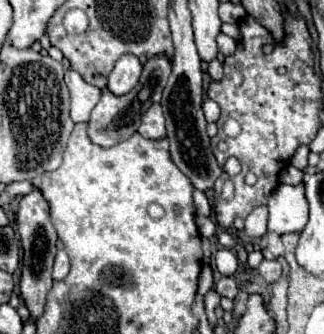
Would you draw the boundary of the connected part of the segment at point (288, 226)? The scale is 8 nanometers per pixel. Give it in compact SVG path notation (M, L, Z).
M277 186L269 202L269 230L277 234L301 232L307 224L307 200L303 186Z

